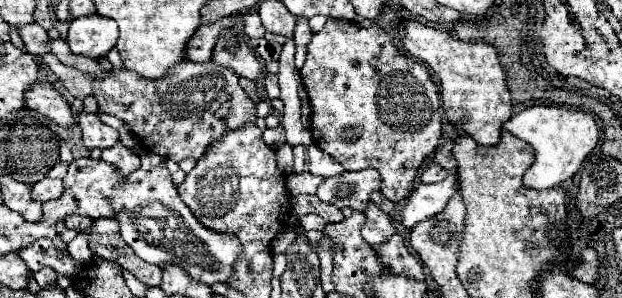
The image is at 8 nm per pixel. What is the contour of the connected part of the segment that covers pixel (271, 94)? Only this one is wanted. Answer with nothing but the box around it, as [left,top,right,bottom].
[265,73,279,99]

